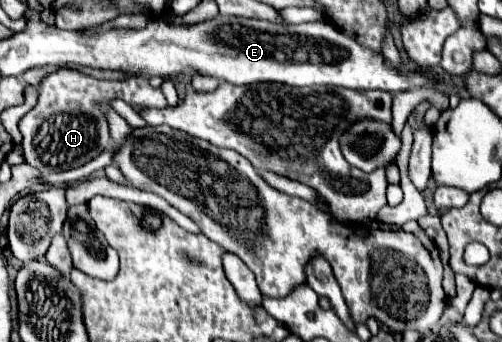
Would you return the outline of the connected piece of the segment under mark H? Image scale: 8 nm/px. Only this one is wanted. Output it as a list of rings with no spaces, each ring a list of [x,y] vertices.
[[[58,69],[40,83],[38,103],[18,123],[22,133],[24,161],[40,173],[60,173],[80,167],[98,157],[110,145],[108,123],[96,103],[124,99],[132,107],[166,107],[166,97],[160,89],[152,89],[146,77],[126,81],[100,81],[72,69]]]

